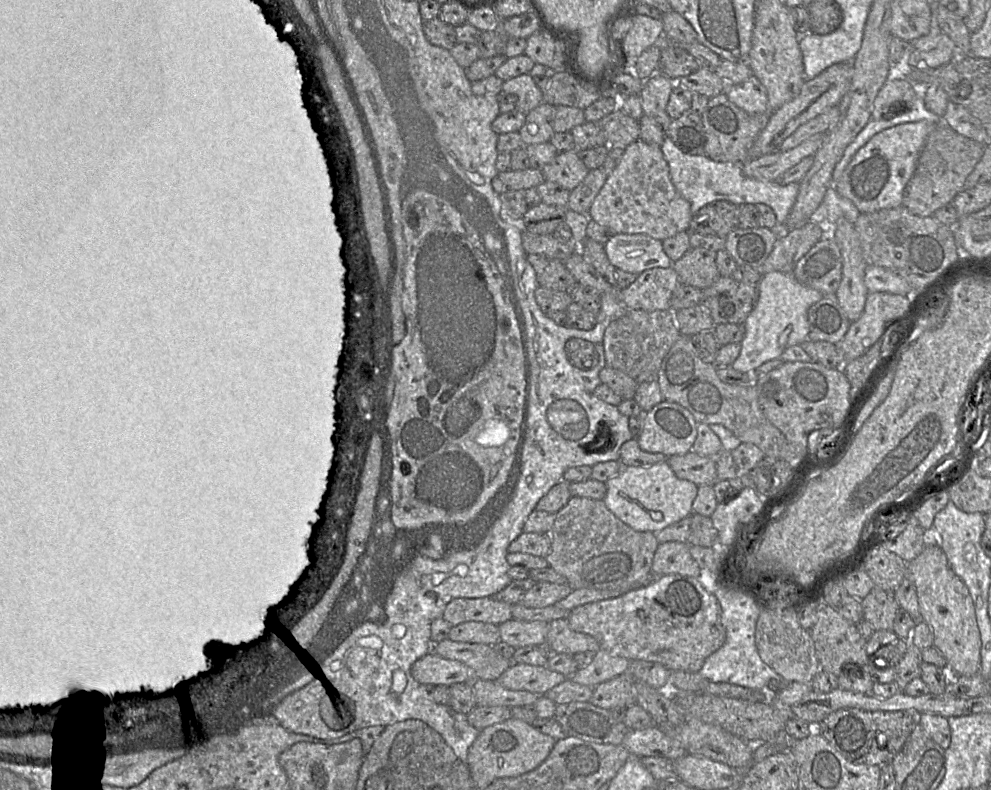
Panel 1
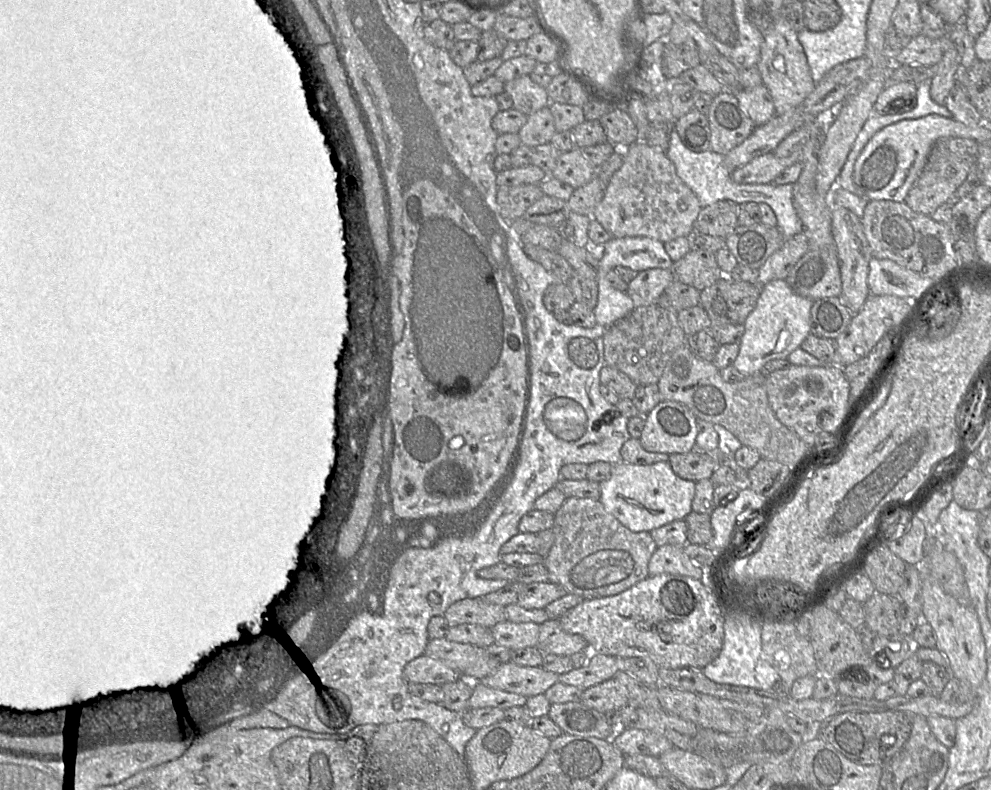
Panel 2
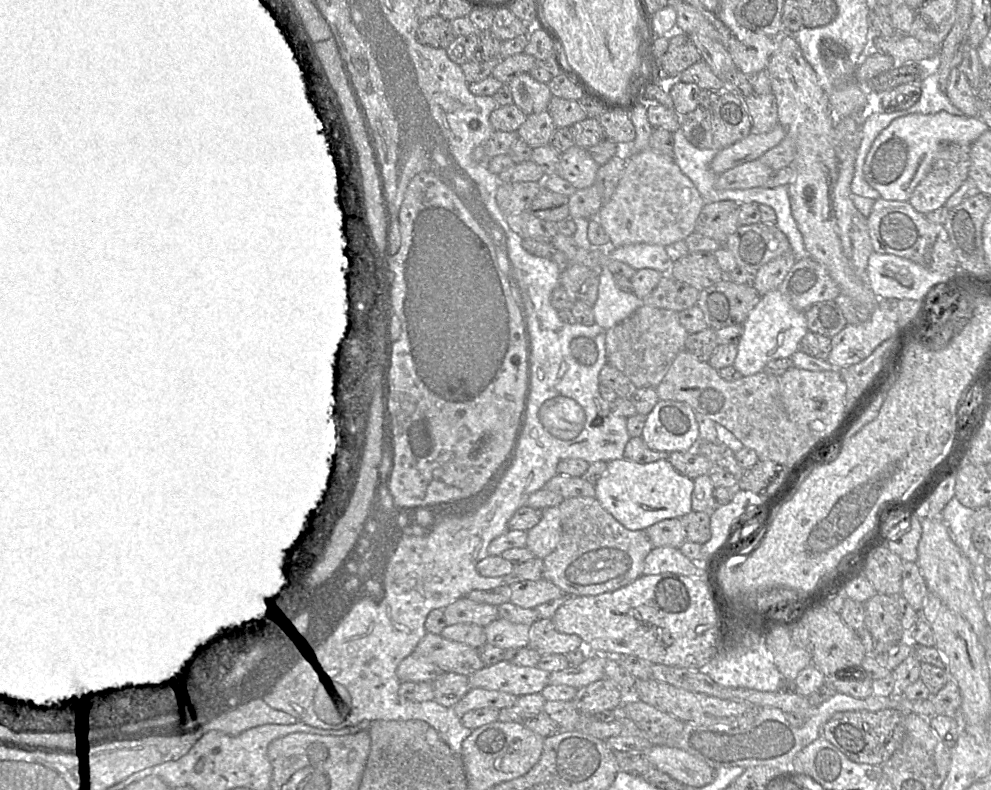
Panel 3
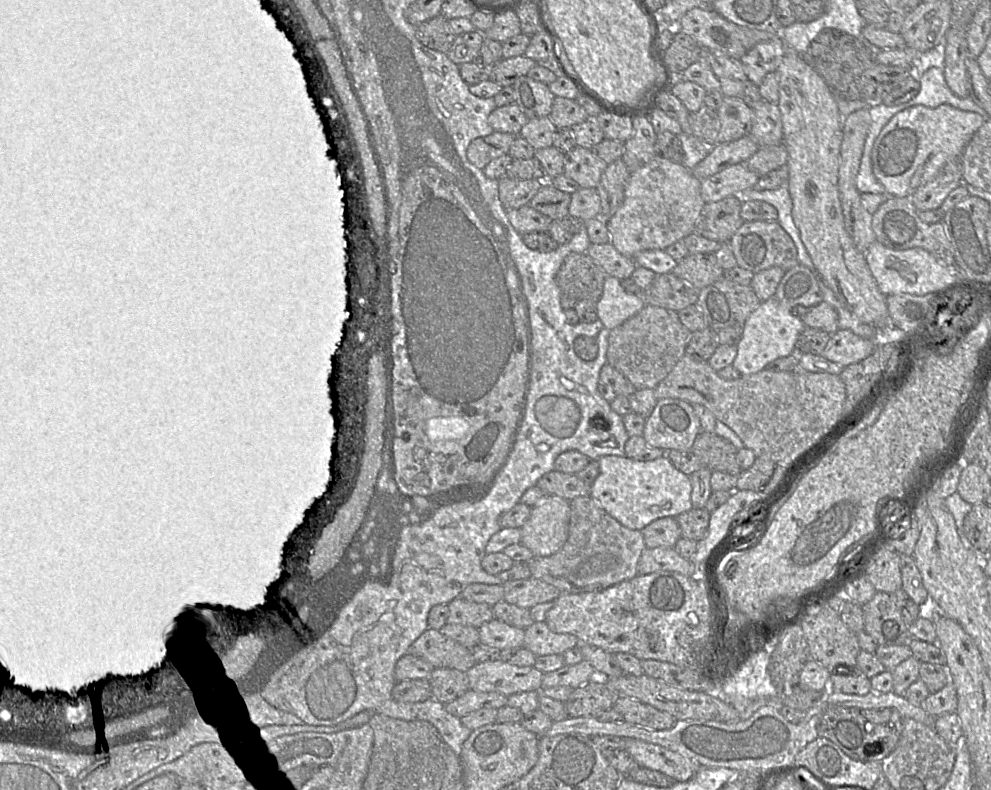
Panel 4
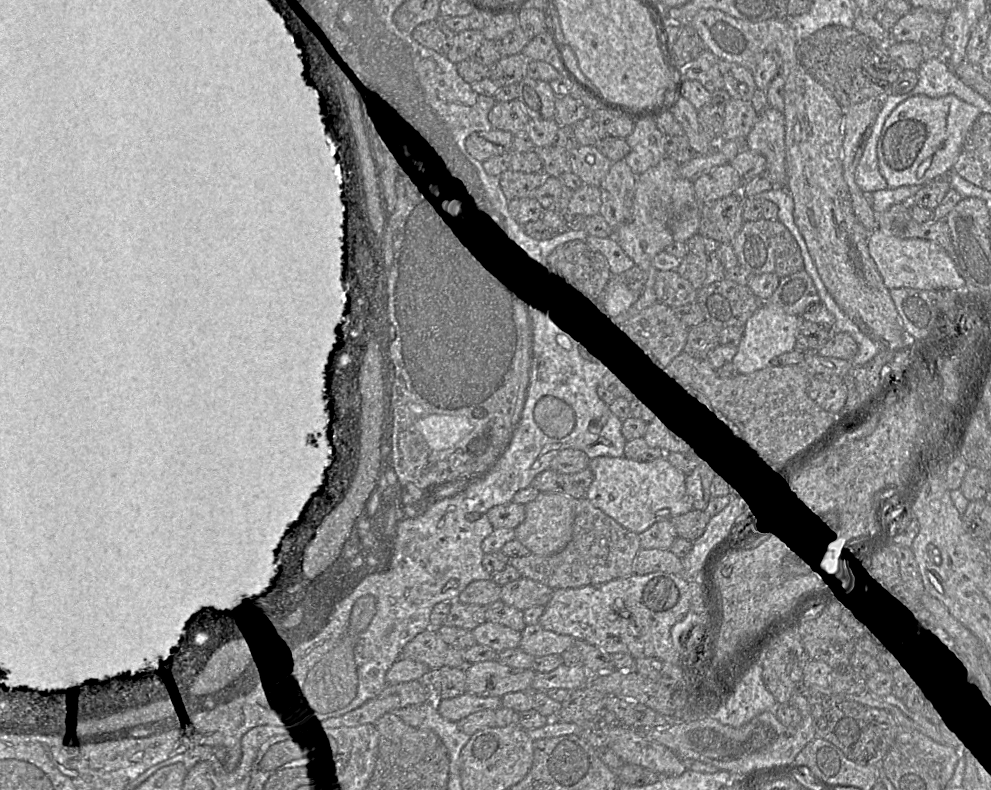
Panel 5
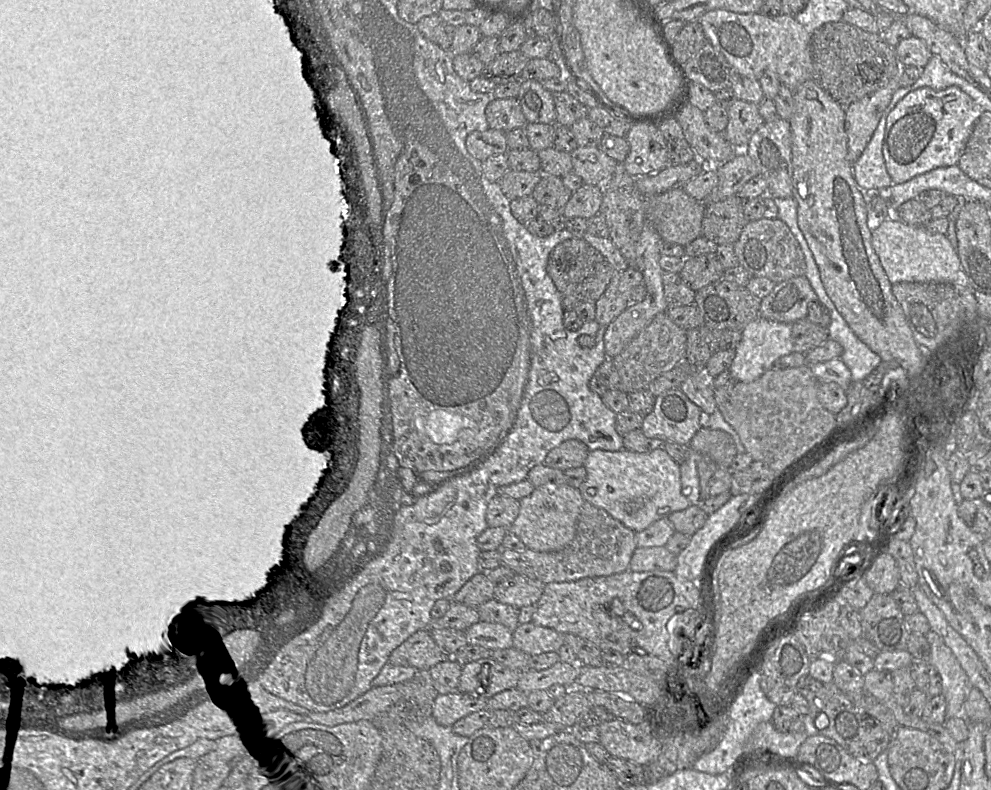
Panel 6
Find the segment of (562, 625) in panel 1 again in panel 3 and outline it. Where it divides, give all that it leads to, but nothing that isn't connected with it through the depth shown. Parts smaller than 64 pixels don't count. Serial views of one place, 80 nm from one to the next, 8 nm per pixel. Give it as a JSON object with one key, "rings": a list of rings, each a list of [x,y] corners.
{"rings":[[[539,619],[530,625],[529,646],[542,655],[566,655],[585,648],[580,637],[557,631],[551,619]]]}

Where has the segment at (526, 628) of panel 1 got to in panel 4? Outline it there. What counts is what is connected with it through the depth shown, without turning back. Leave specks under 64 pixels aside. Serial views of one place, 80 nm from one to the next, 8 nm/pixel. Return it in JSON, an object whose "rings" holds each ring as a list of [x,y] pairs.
{"rings":[[[498,619],[484,623],[478,628],[480,643],[499,650],[524,647],[525,629],[510,626]]]}

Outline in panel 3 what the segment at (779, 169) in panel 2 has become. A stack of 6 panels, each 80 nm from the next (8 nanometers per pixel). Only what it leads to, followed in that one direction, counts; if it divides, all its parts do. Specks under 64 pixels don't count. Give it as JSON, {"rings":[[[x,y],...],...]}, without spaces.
{"rings":[[[757,159],[720,174],[716,182],[716,188],[735,190],[765,187],[765,183],[773,172],[774,170]]]}

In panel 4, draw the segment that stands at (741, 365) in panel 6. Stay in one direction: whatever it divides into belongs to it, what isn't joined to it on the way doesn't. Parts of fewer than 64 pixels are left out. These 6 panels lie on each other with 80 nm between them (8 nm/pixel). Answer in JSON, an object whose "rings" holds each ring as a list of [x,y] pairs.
{"rings":[[[775,297],[762,301],[743,325],[732,366],[741,375],[751,375],[766,369],[770,362],[796,353],[797,340],[804,328],[799,314],[784,308]]]}

